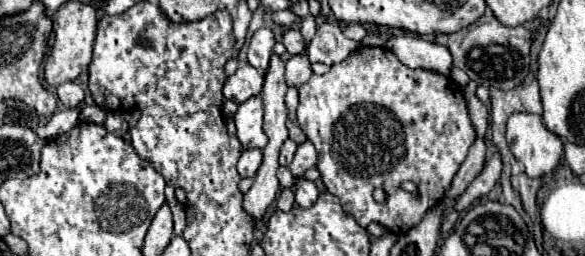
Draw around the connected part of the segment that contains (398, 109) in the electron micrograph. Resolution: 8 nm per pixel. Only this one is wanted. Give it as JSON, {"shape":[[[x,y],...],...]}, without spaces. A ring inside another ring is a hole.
{"shape":[[[369,46],[355,50],[347,60],[331,66],[327,74],[313,74],[311,80],[299,88],[297,122],[319,152],[317,168],[327,190],[341,200],[347,214],[355,216],[363,228],[369,222],[379,222],[395,236],[407,234],[407,230],[417,226],[419,218],[443,198],[465,160],[469,146],[477,138],[463,98],[463,88],[455,80],[431,70],[411,70],[401,64],[391,50]],[[407,180],[417,184],[419,200],[401,188]],[[375,188],[385,190],[387,200],[383,204],[375,202]]]}

